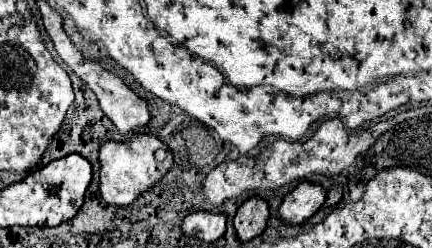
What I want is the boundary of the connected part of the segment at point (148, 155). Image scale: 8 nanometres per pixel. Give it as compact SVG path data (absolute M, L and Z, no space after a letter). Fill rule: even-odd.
M135 134L127 142L115 142L115 140L105 140L101 142L99 148L99 192L107 204L113 206L129 206L139 194L149 190L157 180L165 176L165 172L173 164L173 154L169 148L155 136L151 134ZM157 150L165 152L163 158L157 158Z

